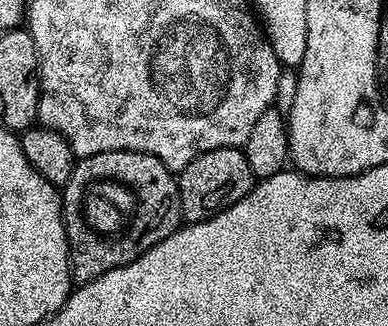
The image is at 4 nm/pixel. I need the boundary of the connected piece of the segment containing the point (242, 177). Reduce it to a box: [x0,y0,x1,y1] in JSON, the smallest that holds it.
[177,147,256,223]

